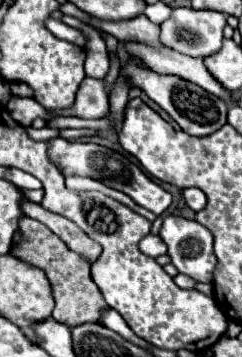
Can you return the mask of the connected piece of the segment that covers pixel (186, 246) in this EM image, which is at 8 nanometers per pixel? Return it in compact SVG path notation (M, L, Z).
M166 216L160 238L168 246L170 262L180 274L196 282L210 282L216 266L212 252L212 234L198 222L180 216Z

